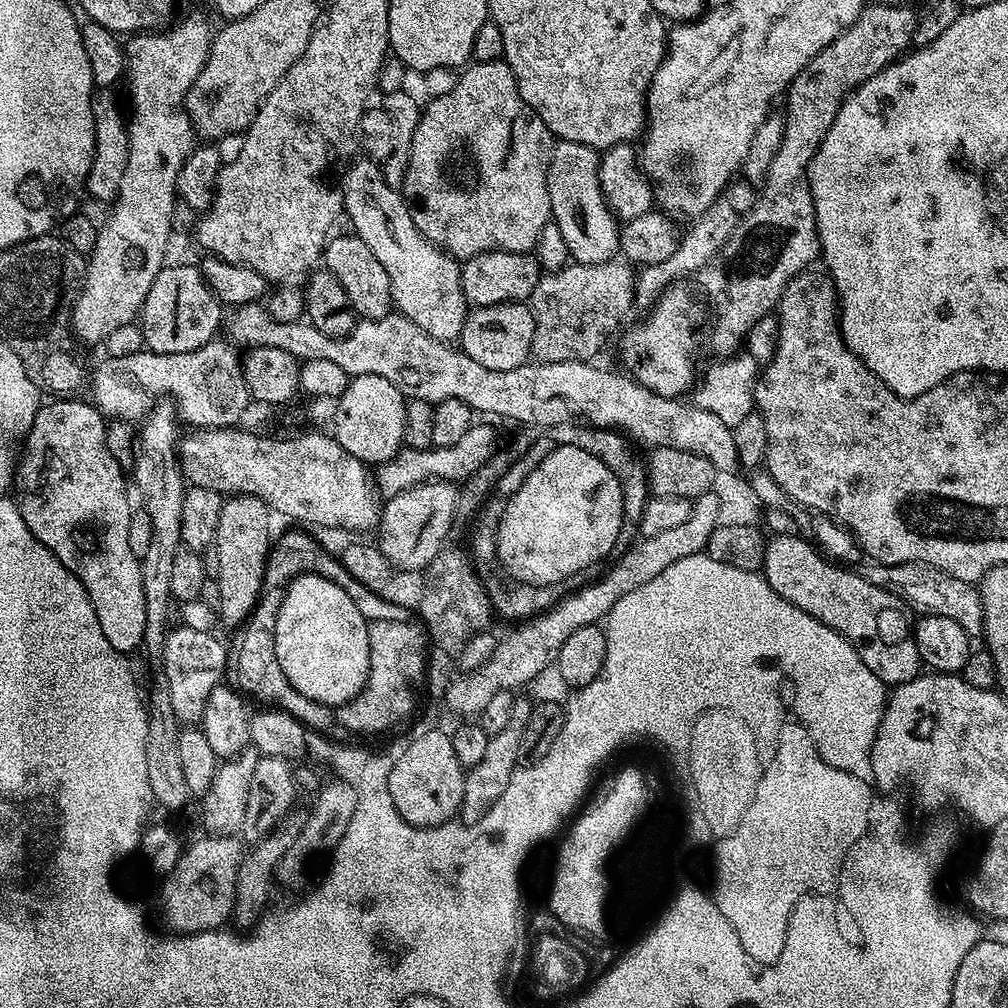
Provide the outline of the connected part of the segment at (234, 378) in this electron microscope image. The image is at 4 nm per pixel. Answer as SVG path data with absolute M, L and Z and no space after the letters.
M214 338L206 346L182 354L141 350L122 358L101 359L101 364L92 372L91 403L112 420L140 422L159 405L156 403L163 396L172 396L175 411L185 425L196 424L192 426L200 430L239 425L240 415L250 405L242 356L227 339L220 339Z

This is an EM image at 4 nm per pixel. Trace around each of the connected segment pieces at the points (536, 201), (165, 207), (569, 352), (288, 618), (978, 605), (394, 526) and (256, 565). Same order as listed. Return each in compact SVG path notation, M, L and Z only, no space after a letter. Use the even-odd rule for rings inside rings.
M503 59L473 63L460 74L453 88L446 89L441 96L423 105L420 120L413 132L402 190L420 192L426 196L428 208L410 210L410 218L427 240L437 248L443 248L453 258L467 258L497 250L531 253L538 242L538 234L542 234L542 226L552 220L548 167L553 134L546 122L542 122L542 118L538 118L538 114L522 98L514 74ZM446 162L456 162L456 180L460 180L460 186L456 188L452 188L444 174L446 170L442 166ZM442 222L444 226L448 224L446 230L422 230L426 226L442 228Z
M192 12L175 21L163 30L141 32L133 35L129 44L123 45L126 57L126 84L132 95L132 112L127 117L130 154L126 158L126 174L122 174L120 189L114 201L112 213L105 224L99 225L96 244L86 260L86 271L78 288L78 295L72 305L70 327L75 339L84 344L99 345L118 326L133 323L139 317L146 294L161 268L165 267L164 251L168 239L174 236L170 226L170 214L177 202L176 179L182 170L184 160L192 153L194 133L188 117L188 91L206 64L212 45L213 29L208 29L208 20L200 12Z
M620 258L607 260L604 264L569 263L557 272L541 275L530 297L532 317L536 323L532 339L532 356L541 364L566 362L567 360L593 359L592 355L604 344L604 339L620 324L620 319L634 306L636 276L633 265Z
M306 572L296 577L284 589L284 601L276 611L276 641L274 650L278 654L278 663L282 674L306 698L329 706L348 704L364 689L370 670L370 638L368 622L359 604L350 598L342 586L330 582L315 572Z
M864 562L868 564L864 564L862 566L859 565L858 571L860 573L860 576L866 578L868 582L870 582L872 585L878 585L880 587L883 587L887 589L888 592L892 592L895 594L895 596L899 597L901 601L903 601L904 604L908 605L909 609L911 611L920 612L919 615L925 616L925 615L931 615L931 616L938 616L938 617L948 617L954 620L954 622L958 622L958 626L962 626L962 630L966 630L966 634L970 638L980 638L984 635L984 607L982 606L982 602L980 601L980 593L978 591L976 584L967 584L965 580L962 578L954 578L953 576L945 574L944 571L940 571L937 568L930 567L930 565L926 563L904 563L904 564L878 564L875 562Z
M440 480L440 486L434 486L429 482L420 484L420 490L411 488L410 490L402 490L402 494L397 496L387 497L380 513L378 547L388 561L392 564L397 563L412 568L424 564L428 557L433 557L437 548L436 544L441 544L442 539L446 538L452 528L452 515L456 506L457 493L458 488L455 483L449 482L447 486L442 486L442 480Z
M232 494L225 499L222 506L222 514L218 518L218 530L214 547L218 554L218 574L215 580L218 582L218 616L231 630L239 629L240 625L252 615L252 610L260 598L260 589L263 586L263 576L266 570L268 554L270 551L270 536L268 540L268 516L270 509L263 500L256 496L245 496L243 494Z

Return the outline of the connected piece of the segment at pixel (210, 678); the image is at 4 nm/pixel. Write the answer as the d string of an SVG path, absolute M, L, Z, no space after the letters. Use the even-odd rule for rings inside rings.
M184 625L173 627L163 646L160 666L170 687L170 702L173 703L177 721L194 724L199 721L210 690L223 679L222 672L228 666L228 648L217 639L215 633L193 630Z

